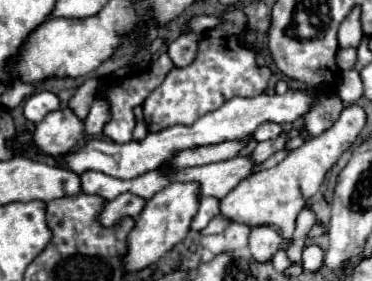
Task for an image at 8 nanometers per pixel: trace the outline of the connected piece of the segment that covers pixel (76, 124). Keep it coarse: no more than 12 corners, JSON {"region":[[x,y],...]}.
{"region":[[55,110],[33,128],[41,154],[63,156],[83,140],[83,122]]}

